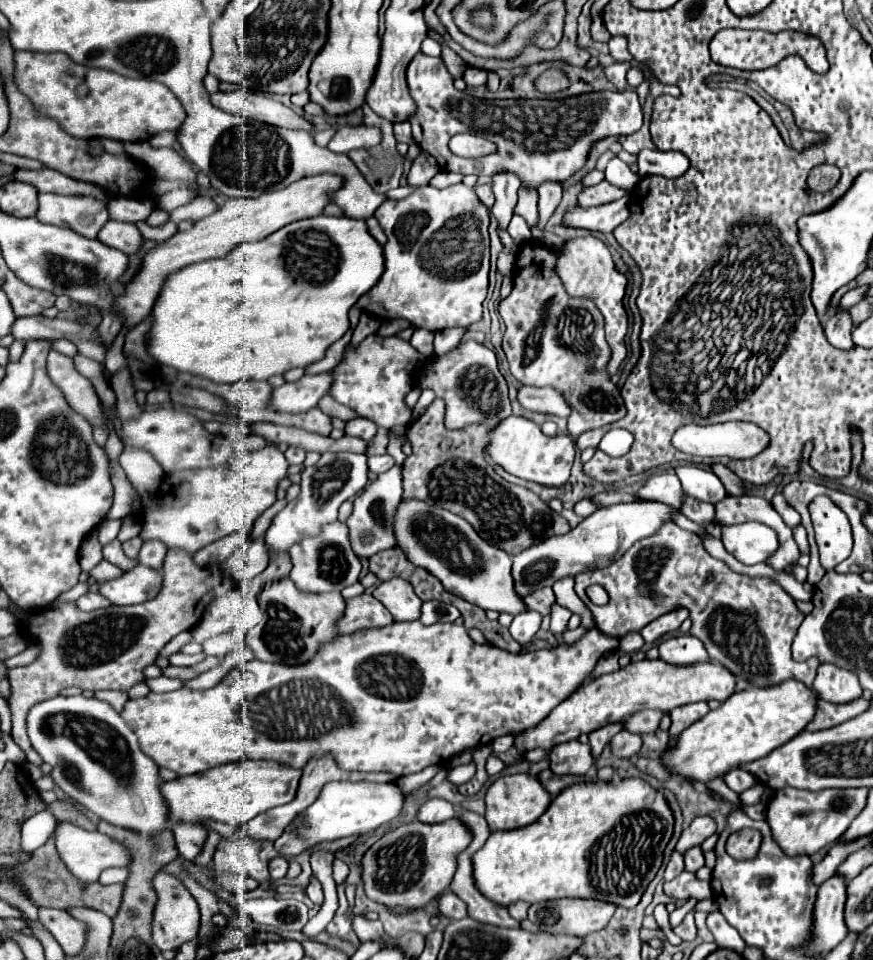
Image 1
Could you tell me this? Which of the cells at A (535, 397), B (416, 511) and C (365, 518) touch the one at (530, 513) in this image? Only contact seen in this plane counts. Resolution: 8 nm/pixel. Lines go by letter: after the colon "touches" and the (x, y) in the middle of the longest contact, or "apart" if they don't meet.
A: apart
B: touches (464, 520)
C: touches (401, 482)

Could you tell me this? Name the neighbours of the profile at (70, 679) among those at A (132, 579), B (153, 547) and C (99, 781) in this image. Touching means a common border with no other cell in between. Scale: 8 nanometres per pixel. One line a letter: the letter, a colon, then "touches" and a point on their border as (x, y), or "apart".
A: touches (145, 600)
B: touches (164, 558)
C: touches (27, 730)

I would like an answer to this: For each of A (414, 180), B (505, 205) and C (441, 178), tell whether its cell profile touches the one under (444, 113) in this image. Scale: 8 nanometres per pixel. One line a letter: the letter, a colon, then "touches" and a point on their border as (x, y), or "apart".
A: touches (433, 157)
B: touches (510, 172)
C: touches (452, 172)

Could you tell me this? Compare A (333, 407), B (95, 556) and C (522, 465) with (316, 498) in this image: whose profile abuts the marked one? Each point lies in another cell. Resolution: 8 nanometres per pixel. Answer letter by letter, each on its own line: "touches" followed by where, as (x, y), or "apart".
A: apart
B: apart
C: apart

